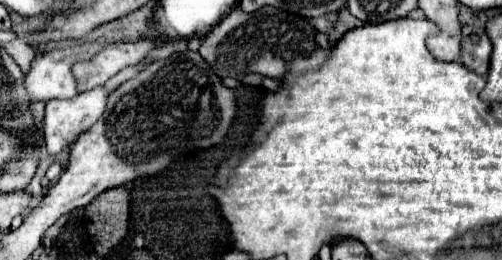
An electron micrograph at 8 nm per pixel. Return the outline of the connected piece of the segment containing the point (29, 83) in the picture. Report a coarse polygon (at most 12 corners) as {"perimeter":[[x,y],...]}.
{"perimeter":[[108,39],[38,55],[26,75],[32,101],[74,97],[70,67]]}

